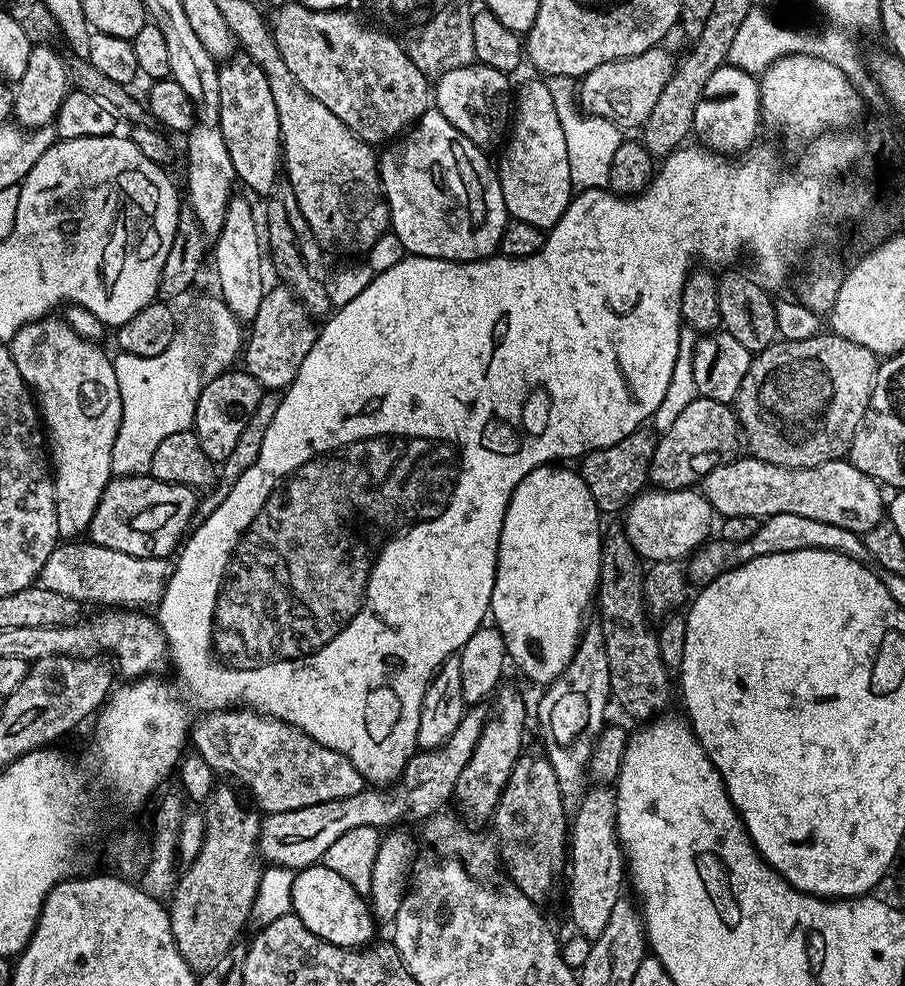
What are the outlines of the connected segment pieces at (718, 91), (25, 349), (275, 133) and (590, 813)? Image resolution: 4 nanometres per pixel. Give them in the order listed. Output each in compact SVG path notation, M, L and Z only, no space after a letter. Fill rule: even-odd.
M725 63L711 75L702 92L694 113L692 131L695 138L701 140L703 147L709 152L715 152L724 158L736 158L747 153L757 143L756 135L762 132L760 118L760 81L752 72L737 68L735 64Z
M49 314L38 318L18 330L10 342L12 357L18 366L18 374L29 386L38 405L38 416L46 429L50 445L50 464L56 481L56 513L61 537L76 538L87 533L94 518L94 510L102 498L108 481L113 479L112 455L114 438L118 438L118 426L122 422L122 398L118 394L118 378L114 374L112 356L100 349L95 340L87 340L70 328L62 318L55 320Z
M236 54L219 65L218 85L221 94L220 138L222 147L230 154L233 173L249 188L247 191L271 193L277 187L276 175L282 172L282 145L278 106L270 94L270 82L262 66L253 64L245 54Z
M592 786L580 797L580 804L570 820L570 862L571 858L572 865L568 868L568 916L572 919L572 928L593 941L610 922L614 902L622 898L620 887L626 884L626 857L616 833L616 793L611 787Z

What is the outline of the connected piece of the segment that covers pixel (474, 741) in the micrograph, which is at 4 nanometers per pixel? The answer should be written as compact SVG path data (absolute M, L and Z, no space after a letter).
M469 707L462 722L458 722L458 730L454 730L454 734L450 734L450 738L446 738L442 746L409 755L408 765L391 786L366 786L358 794L350 794L350 798L318 802L318 806L302 806L302 810L267 813L260 822L258 847L261 857L277 868L309 868L311 864L321 863L326 850L347 831L360 826L388 830L399 825L396 824L399 820L406 819L408 812L412 816L424 816L423 818L437 815L443 809L440 807L455 797L458 777L466 762L470 762L474 746L478 746L485 719L483 707Z

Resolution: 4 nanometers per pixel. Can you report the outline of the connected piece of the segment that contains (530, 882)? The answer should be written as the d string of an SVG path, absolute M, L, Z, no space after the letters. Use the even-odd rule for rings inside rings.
M530 752L521 755L499 796L493 822L498 831L498 854L506 862L513 887L537 904L543 903L554 884L560 861L565 861L568 852L568 814L557 775L545 757L532 756Z

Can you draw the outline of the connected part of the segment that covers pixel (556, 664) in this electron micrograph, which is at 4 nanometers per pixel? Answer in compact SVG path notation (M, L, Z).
M545 466L535 468L526 474L526 478L522 478L518 482L518 486L514 490L514 494L510 498L508 508L504 512L504 521L502 522L502 534L500 542L496 549L496 577L494 578L494 590L492 591L492 599L490 601L490 616L494 621L494 627L499 630L504 639L506 656L509 661L512 660L520 667L520 672L528 680L533 680L539 686L547 686L552 683L554 678L558 678L558 674L562 674L562 670L566 670L566 666L570 662L570 658L574 658L574 650L576 643L580 640L580 633L586 623L586 615L584 611L588 608L588 603L593 603L596 594L596 585L600 583L600 537L602 535L602 513L600 507L594 502L594 498L590 494L590 490L586 490L586 482L580 477L579 471L568 468L556 468L560 466Z

